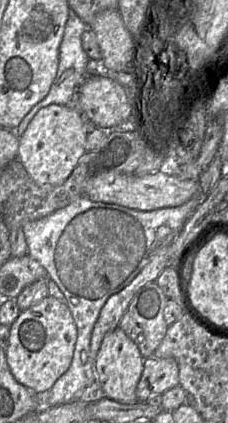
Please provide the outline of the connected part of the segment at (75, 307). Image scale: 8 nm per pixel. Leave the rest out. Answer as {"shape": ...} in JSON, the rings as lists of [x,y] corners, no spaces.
{"shape":[[[199,185],[199,193],[195,197],[193,197],[192,199],[184,203],[183,205],[180,205],[178,207],[160,208],[152,211],[140,211],[140,210],[130,209],[112,203],[94,202],[91,201],[87,196],[83,196],[78,200],[72,202],[68,206],[58,209],[46,217],[43,217],[35,221],[27,222],[23,225],[23,231],[27,243],[28,255],[33,259],[35,259],[36,261],[38,261],[45,268],[48,278],[52,279],[60,288],[60,290],[65,296],[65,302],[72,314],[72,317],[77,327],[77,340],[75,343],[71,365],[69,369],[57,379],[57,381],[54,383],[51,389],[45,395],[39,397],[41,407],[62,405],[62,404],[69,403],[75,399],[78,399],[79,393],[84,388],[97,381],[97,375],[95,372],[95,360],[91,358],[91,354],[90,354],[90,341],[91,341],[91,334],[94,325],[98,319],[102,307],[104,306],[104,304],[106,303],[106,301],[110,296],[120,292],[139,274],[139,272],[143,269],[143,267],[149,262],[151,255],[153,254],[156,248],[168,247],[172,244],[172,242],[175,240],[175,238],[181,231],[186,220],[189,218],[189,216],[192,215],[196,207],[205,199],[207,195],[208,194],[200,194],[200,185]]]}

